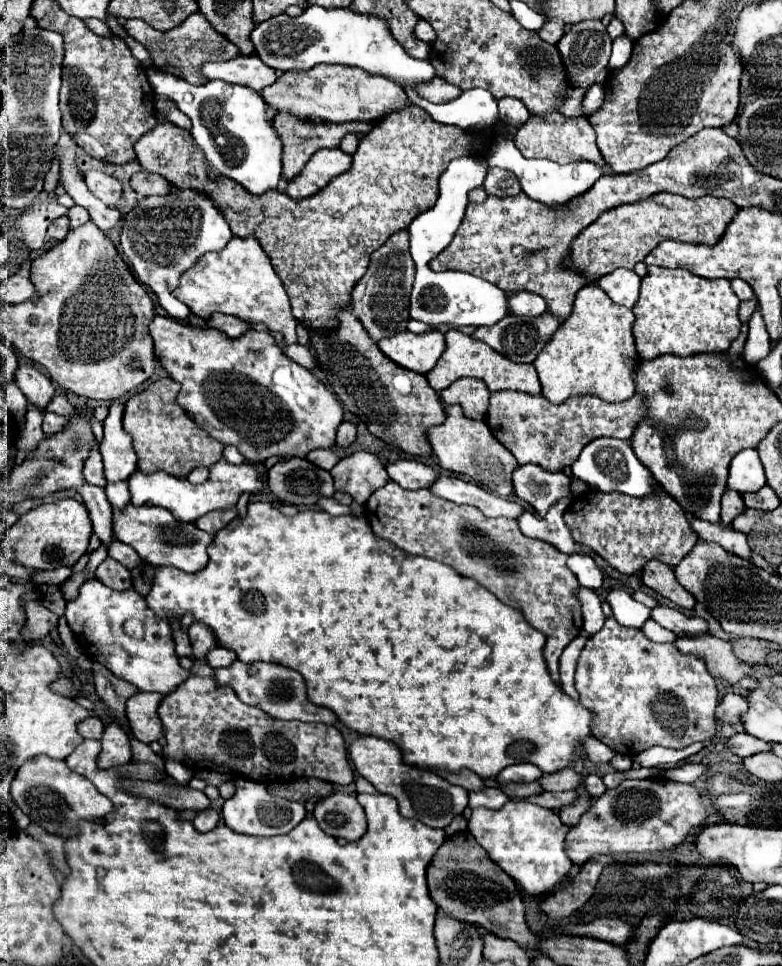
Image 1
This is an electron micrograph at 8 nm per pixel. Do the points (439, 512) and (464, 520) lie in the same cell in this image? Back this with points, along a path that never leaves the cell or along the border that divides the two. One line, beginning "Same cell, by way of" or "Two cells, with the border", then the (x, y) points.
Same cell, by way of (451, 517)

